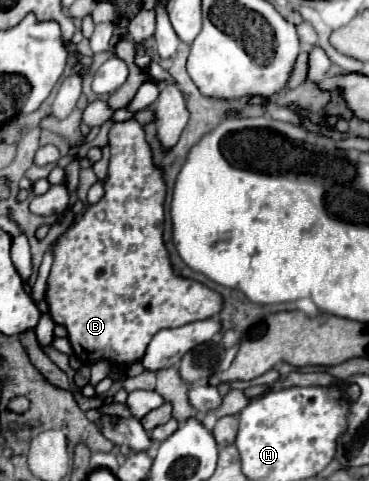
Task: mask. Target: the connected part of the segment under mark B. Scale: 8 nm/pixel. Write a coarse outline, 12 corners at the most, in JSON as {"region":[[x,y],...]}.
{"region":[[136,120],[102,200],[54,240],[52,320],[82,362],[130,366],[216,316],[174,274],[166,184]]}

